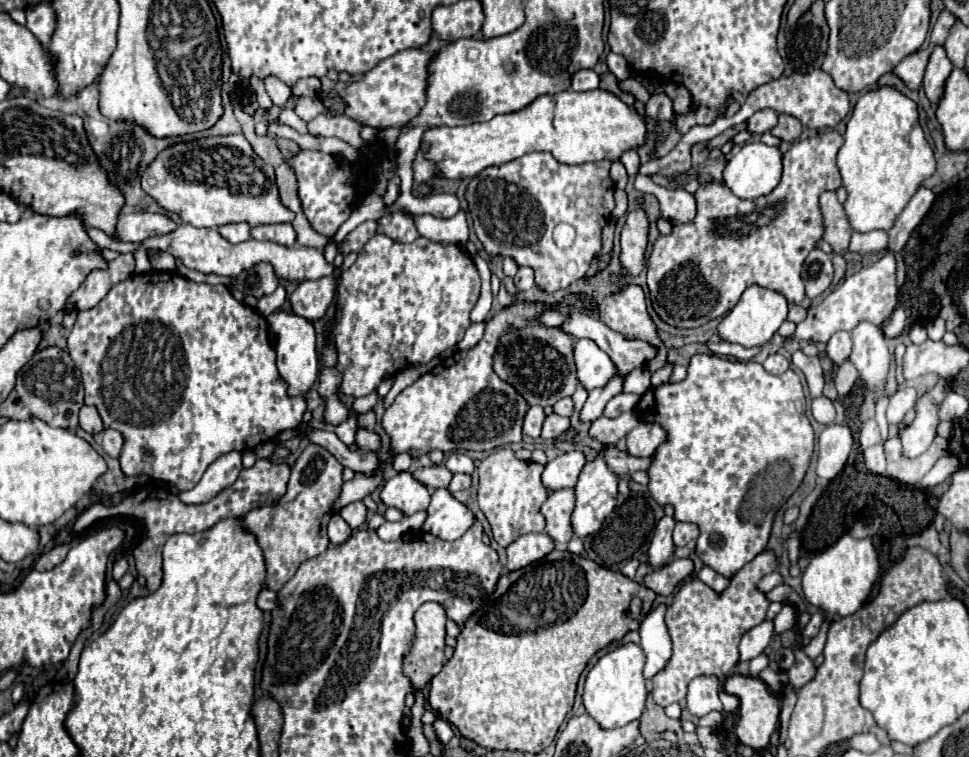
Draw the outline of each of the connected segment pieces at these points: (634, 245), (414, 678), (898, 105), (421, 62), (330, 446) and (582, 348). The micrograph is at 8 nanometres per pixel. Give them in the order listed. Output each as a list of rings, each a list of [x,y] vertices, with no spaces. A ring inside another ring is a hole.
[[[641,208],[629,212],[621,232],[621,264],[623,270],[637,276],[643,270],[643,254],[647,246],[647,216]]]
[[[425,602],[413,616],[415,640],[411,652],[403,660],[403,672],[415,684],[415,692],[423,690],[427,682],[441,670],[445,656],[445,610],[435,602]]]
[[[887,86],[863,94],[847,122],[837,168],[847,190],[843,208],[851,228],[857,232],[889,230],[921,182],[935,172],[933,150],[919,126],[917,104]]]
[[[403,50],[379,62],[361,80],[347,84],[337,92],[337,98],[345,102],[345,116],[371,128],[395,128],[409,122],[425,104],[427,66],[431,58],[433,52]]]
[[[305,412],[301,422],[295,426],[295,432],[297,436],[301,438],[307,438],[309,442],[315,442],[323,448],[327,448],[345,468],[351,468],[353,472],[359,472],[359,474],[367,474],[367,476],[373,476],[379,472],[381,468],[381,460],[377,458],[377,454],[373,452],[351,452],[339,438],[335,432],[325,432],[325,430],[317,430],[317,428],[311,428],[309,426],[311,422],[311,412]]]
[[[577,340],[573,346],[573,356],[579,386],[583,386],[587,392],[593,388],[603,388],[615,376],[619,376],[619,370],[615,368],[613,360],[593,340]]]

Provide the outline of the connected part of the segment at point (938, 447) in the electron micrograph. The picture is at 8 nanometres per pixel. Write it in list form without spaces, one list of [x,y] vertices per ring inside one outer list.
[[[903,428],[899,430],[899,434],[897,436],[893,436],[893,438],[889,438],[887,442],[885,442],[885,456],[887,456],[887,476],[891,478],[891,480],[895,480],[895,482],[899,482],[899,484],[903,484],[903,486],[917,486],[919,482],[921,482],[921,478],[931,470],[931,466],[947,452],[947,444],[943,444],[943,438],[937,438],[937,442],[927,450],[927,452],[923,452],[919,458],[905,458],[903,454],[901,454],[901,432],[903,432]]]

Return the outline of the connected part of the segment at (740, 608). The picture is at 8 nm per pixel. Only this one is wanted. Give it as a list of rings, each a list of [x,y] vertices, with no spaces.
[[[771,550],[761,552],[747,562],[733,578],[723,594],[715,594],[701,580],[687,580],[681,584],[673,604],[665,612],[665,624],[673,640],[673,656],[663,672],[653,678],[653,700],[659,706],[679,702],[687,694],[687,684],[697,676],[717,676],[725,680],[739,662],[739,640],[745,632],[765,620],[769,602],[757,590],[757,582],[779,568],[777,556]]]

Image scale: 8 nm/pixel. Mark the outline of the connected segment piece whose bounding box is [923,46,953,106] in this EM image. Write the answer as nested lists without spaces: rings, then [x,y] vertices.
[[[935,46],[929,56],[929,64],[925,68],[925,80],[923,80],[923,90],[933,106],[939,102],[939,98],[943,94],[943,84],[945,84],[947,76],[951,74],[951,70],[953,70],[953,64],[947,58],[945,48]]]

